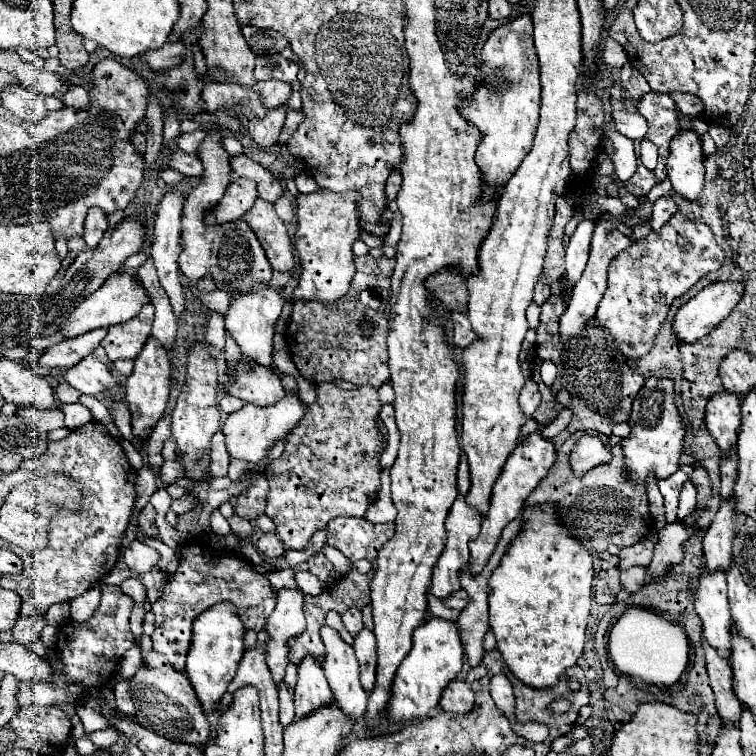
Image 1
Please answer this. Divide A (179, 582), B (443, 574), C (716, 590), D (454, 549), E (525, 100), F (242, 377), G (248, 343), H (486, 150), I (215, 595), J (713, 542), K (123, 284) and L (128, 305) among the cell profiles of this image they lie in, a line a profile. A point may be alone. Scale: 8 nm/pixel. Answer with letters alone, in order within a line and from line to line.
A I
B D
C
E H
F
G
J
K L

